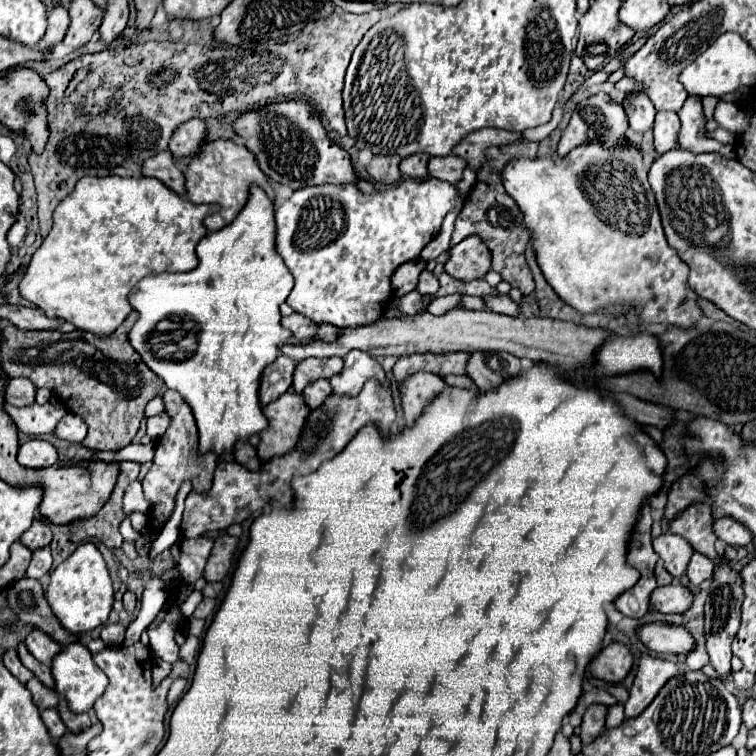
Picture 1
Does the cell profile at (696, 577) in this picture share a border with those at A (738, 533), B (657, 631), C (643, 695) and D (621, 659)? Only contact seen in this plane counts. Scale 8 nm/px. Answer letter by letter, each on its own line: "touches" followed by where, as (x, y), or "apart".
A: apart
B: apart
C: apart
D: apart

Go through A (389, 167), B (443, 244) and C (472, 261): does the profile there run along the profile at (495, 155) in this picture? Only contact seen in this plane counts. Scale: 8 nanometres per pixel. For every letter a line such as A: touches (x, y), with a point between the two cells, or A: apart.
A: apart
B: touches (453, 225)
C: touches (483, 243)

